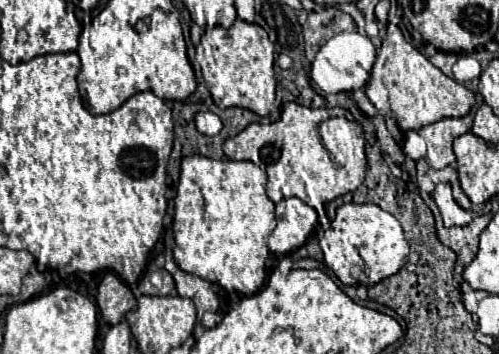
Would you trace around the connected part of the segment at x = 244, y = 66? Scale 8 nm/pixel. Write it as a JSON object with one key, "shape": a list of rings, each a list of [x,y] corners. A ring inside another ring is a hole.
{"shape":[[[237,19],[229,29],[207,29],[195,48],[196,61],[201,65],[205,83],[217,107],[243,107],[261,117],[269,117],[276,110],[277,79],[273,73],[273,55],[275,47],[271,45],[267,33],[259,25],[243,19]]]}

